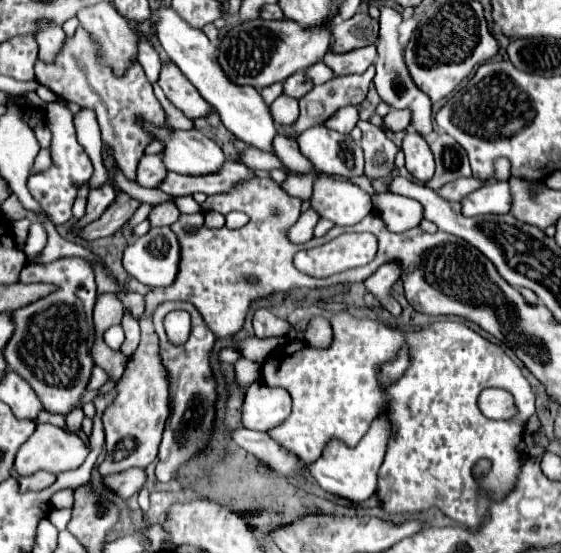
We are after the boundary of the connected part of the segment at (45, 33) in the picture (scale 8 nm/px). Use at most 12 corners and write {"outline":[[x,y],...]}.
{"outline":[[39,24],[39,60],[55,60],[65,42],[59,26]]}

